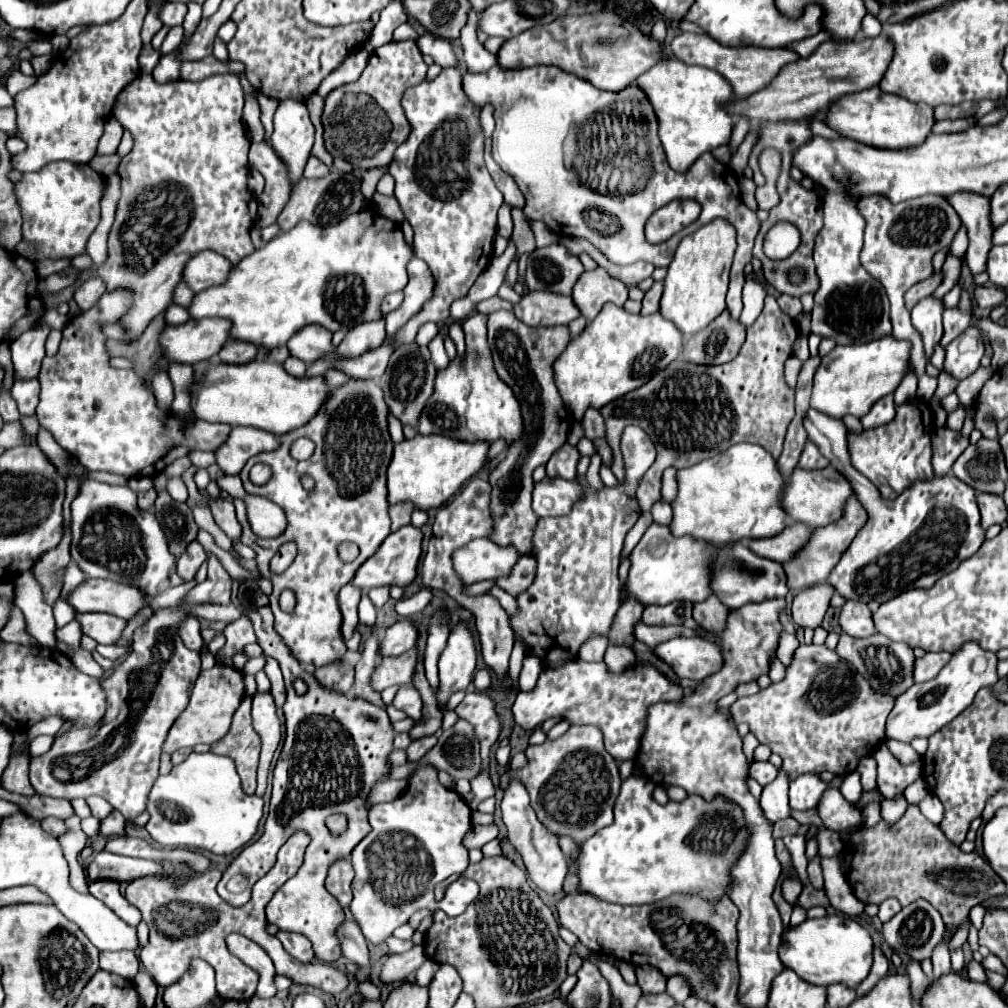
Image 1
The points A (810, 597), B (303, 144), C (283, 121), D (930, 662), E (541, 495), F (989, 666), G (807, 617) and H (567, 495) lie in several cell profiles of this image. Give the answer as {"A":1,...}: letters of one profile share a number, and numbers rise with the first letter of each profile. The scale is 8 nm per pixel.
{"A":1,"B":2,"C":2,"D":3,"E":4,"F":5,"G":1,"H":4}

